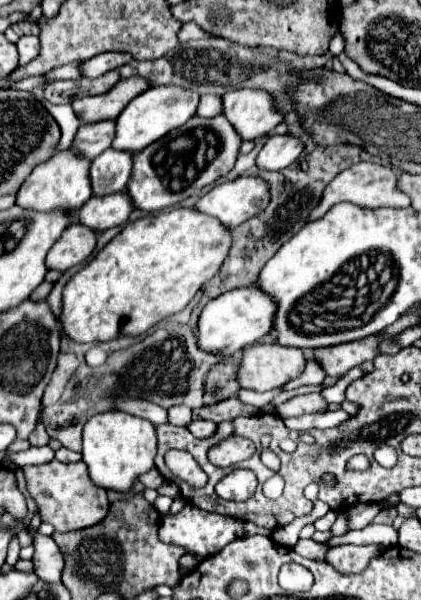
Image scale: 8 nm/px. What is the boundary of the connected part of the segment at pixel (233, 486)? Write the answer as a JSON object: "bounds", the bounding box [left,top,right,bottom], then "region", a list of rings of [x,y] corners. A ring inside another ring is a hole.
{"bounds":[216,469,256,501],"region":[[[234,469],[228,473],[220,483],[216,483],[216,491],[222,499],[232,499],[232,501],[246,501],[252,497],[256,489],[256,475],[246,469]]]}

